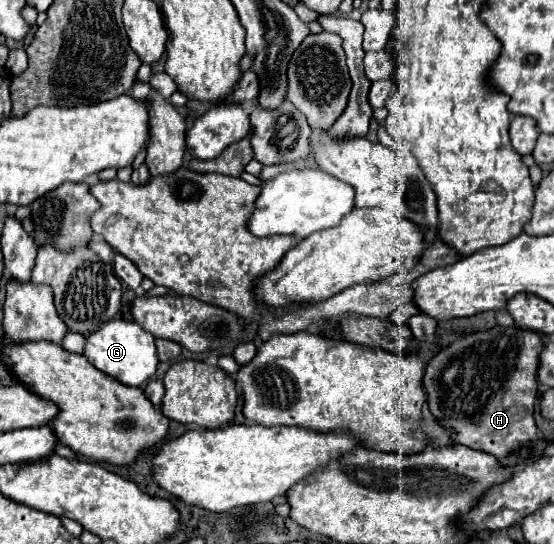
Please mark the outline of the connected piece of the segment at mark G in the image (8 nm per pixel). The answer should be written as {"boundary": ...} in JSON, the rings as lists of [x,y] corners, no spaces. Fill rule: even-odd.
{"boundary":[[[112,319],[98,331],[90,333],[84,355],[96,369],[104,371],[106,375],[118,379],[124,385],[136,385],[136,387],[148,381],[156,373],[160,363],[154,335],[148,331],[142,331],[138,323],[126,321],[126,319]]]}

